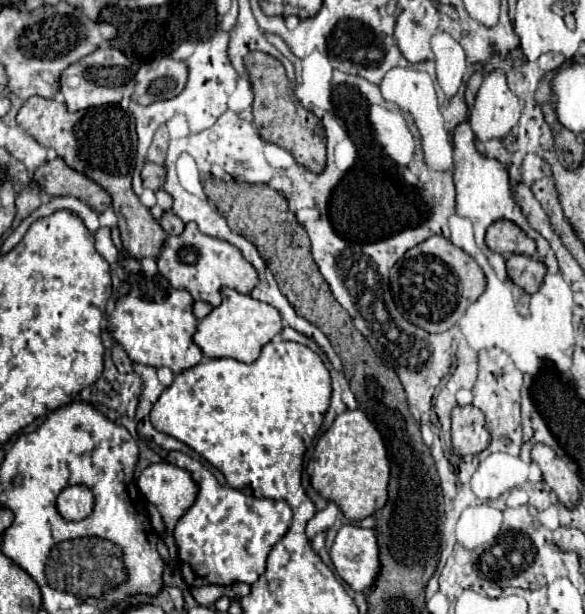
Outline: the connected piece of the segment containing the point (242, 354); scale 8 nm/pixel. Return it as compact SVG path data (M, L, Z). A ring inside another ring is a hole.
M222 289L222 305L214 307L212 313L198 323L194 343L210 359L230 357L242 363L254 363L260 357L262 347L280 335L282 329L282 317L276 307L252 299L250 295L242 295L234 289Z

